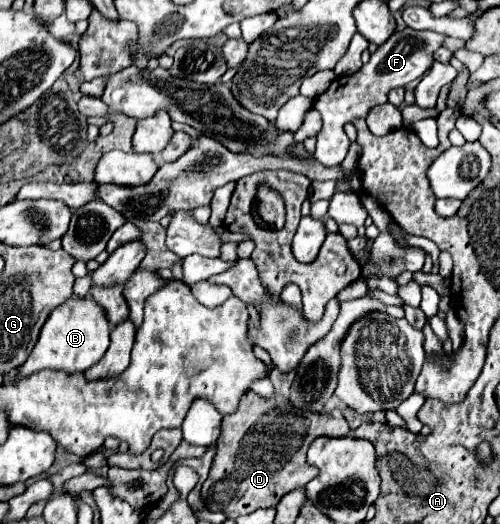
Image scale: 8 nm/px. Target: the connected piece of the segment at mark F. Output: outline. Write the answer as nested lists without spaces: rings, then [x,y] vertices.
[[[402,29],[396,31],[384,45],[380,45],[370,61],[360,67],[354,75],[338,77],[330,83],[330,87],[314,101],[314,109],[320,111],[324,119],[324,127],[318,133],[318,143],[314,151],[314,159],[326,167],[336,167],[344,161],[350,147],[350,141],[344,133],[344,125],[354,117],[366,117],[368,107],[378,103],[386,103],[390,89],[406,87],[408,83],[420,79],[432,65],[434,65],[434,51],[444,45],[444,35],[436,31],[416,31],[416,29]]]

